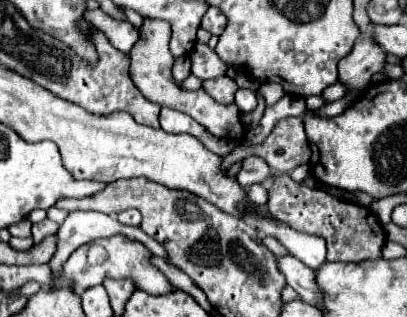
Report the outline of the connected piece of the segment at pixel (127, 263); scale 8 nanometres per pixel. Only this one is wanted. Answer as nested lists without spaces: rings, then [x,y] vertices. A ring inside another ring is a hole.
[[[115,234],[109,238],[97,238],[95,242],[87,242],[87,244],[79,246],[63,264],[59,278],[63,278],[65,282],[73,280],[77,284],[79,294],[91,286],[103,284],[105,278],[113,278],[113,280],[121,280],[121,278],[127,280],[129,278],[137,290],[143,290],[143,292],[155,294],[155,296],[171,292],[171,282],[167,280],[167,276],[159,268],[155,268],[151,264],[151,258],[153,258],[153,254],[145,244],[141,244],[133,238],[127,238],[123,234]]]

